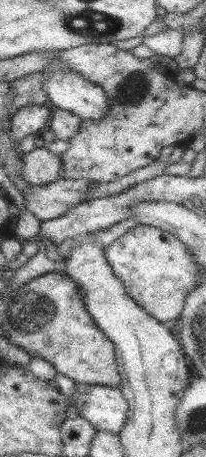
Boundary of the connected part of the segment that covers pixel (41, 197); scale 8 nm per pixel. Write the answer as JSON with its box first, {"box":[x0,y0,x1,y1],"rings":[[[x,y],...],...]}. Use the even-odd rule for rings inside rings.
{"box":[23,177,100,222],"rings":[[[60,177],[46,185],[30,186],[23,193],[25,208],[42,222],[56,219],[86,201],[87,189],[96,184],[100,183]]]}

